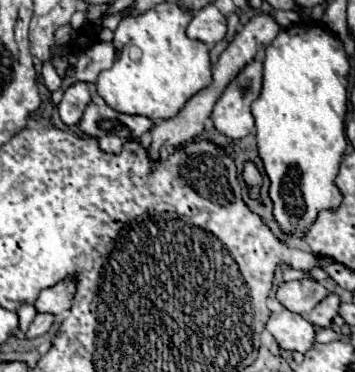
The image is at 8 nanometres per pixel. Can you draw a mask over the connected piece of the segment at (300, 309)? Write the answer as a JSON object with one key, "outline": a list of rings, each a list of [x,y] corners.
{"outline":[[[302,278],[296,282],[284,282],[278,292],[276,298],[290,310],[296,314],[310,314],[310,310],[328,294],[328,290],[318,284],[316,280],[310,278]]]}

